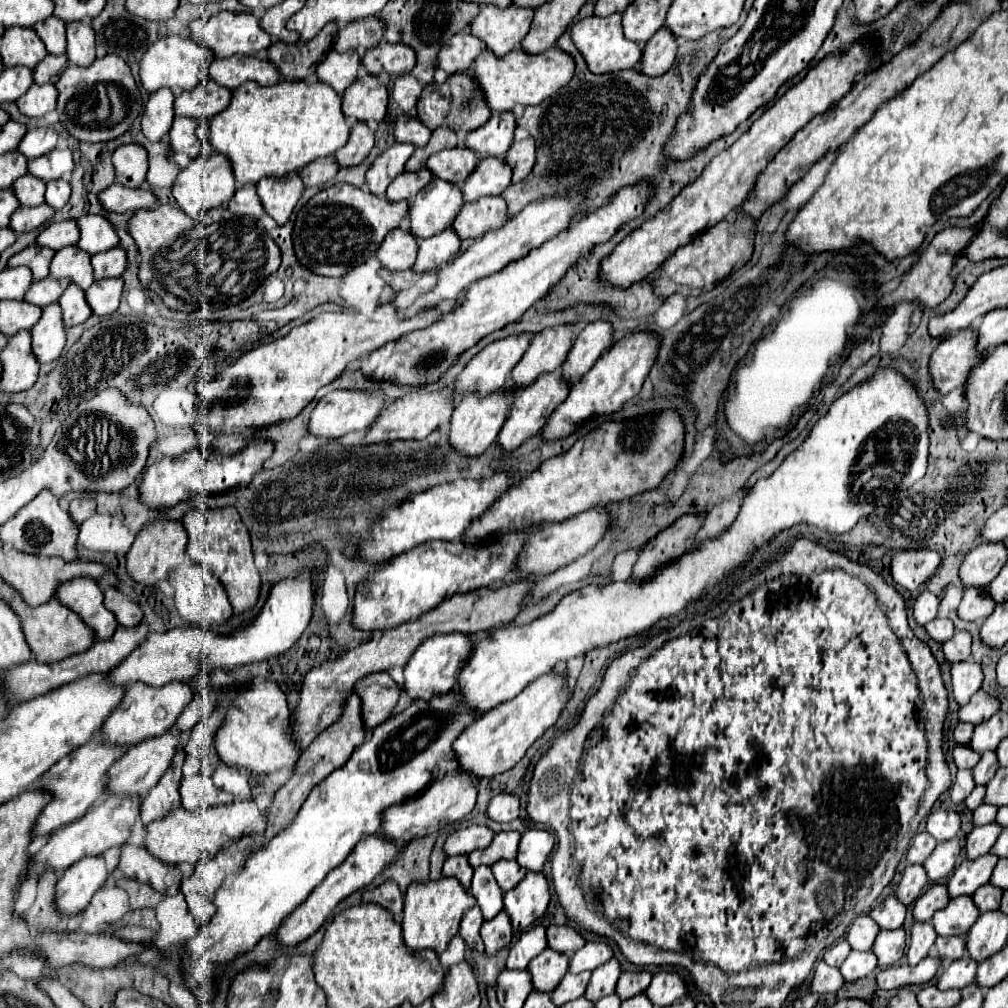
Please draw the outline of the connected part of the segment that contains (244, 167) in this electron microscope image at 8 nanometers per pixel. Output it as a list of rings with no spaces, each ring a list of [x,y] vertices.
[[[247,81],[247,83],[243,83],[243,85],[239,85],[233,93],[231,93],[231,103],[229,103],[229,107],[227,109],[223,109],[221,113],[217,113],[213,119],[208,122],[209,129],[206,128],[206,123],[201,122],[195,134],[197,138],[202,142],[211,143],[211,147],[217,151],[217,153],[221,153],[221,155],[225,155],[229,161],[231,161],[231,167],[233,167],[233,175],[235,175],[235,179],[239,181],[239,183],[257,183],[261,177],[283,177],[283,175],[287,175],[287,173],[293,173],[293,171],[299,171],[299,169],[303,169],[307,163],[311,163],[311,161],[315,161],[315,159],[319,159],[319,157],[327,157],[327,155],[333,155],[339,147],[343,147],[345,143],[347,143],[347,139],[349,139],[349,133],[351,133],[351,129],[347,127],[347,123],[345,123],[345,115],[341,113],[341,97],[329,87],[329,85],[325,85],[325,83],[311,83],[311,85],[307,85],[305,81],[281,81],[281,83],[277,83],[277,85],[271,85],[271,87],[261,87],[261,85],[257,85],[255,81]]]

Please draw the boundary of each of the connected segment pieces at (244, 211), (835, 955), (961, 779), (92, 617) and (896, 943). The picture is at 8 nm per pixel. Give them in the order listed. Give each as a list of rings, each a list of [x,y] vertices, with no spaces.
[[[249,185],[249,187],[239,187],[239,189],[235,191],[235,195],[229,199],[227,209],[229,209],[231,213],[235,213],[235,215],[247,215],[247,217],[255,217],[255,219],[265,213],[253,185]]]
[[[839,939],[831,949],[825,951],[823,961],[825,961],[827,965],[831,965],[831,967],[839,967],[839,965],[845,961],[845,957],[849,955],[849,951],[851,951],[849,943],[847,943],[845,939]]]
[[[961,769],[957,771],[957,777],[949,789],[949,797],[953,803],[961,803],[971,791],[975,789],[975,783],[973,783],[973,771],[969,769]]]
[[[73,579],[69,583],[63,583],[61,589],[57,589],[57,599],[73,609],[89,629],[93,629],[95,639],[109,639],[113,637],[117,629],[117,619],[111,611],[103,605],[103,593],[97,589],[95,581],[91,579]]]
[[[903,929],[879,931],[871,951],[875,953],[877,965],[881,969],[895,965],[897,961],[903,959],[903,953],[905,953],[905,931]]]

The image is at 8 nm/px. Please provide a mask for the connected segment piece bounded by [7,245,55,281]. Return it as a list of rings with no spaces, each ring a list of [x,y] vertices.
[[[31,245],[23,251],[19,251],[17,255],[13,255],[7,263],[7,267],[19,267],[19,265],[25,265],[31,269],[33,273],[33,279],[35,281],[41,281],[49,275],[49,263],[53,259],[55,251],[47,249],[47,247],[37,247],[37,245]]]

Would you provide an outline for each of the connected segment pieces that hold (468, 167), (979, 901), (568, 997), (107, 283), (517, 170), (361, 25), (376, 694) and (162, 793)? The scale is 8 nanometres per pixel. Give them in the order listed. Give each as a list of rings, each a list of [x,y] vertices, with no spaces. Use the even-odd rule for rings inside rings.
[[[467,147],[461,149],[445,149],[439,151],[437,155],[429,157],[427,161],[427,169],[431,171],[431,175],[455,183],[455,185],[463,185],[469,177],[469,173],[473,173],[475,169],[475,153]]]
[[[983,885],[981,889],[977,889],[977,893],[973,895],[973,903],[977,905],[977,909],[981,913],[987,913],[987,911],[995,911],[999,909],[999,903],[1001,903],[1001,895],[1003,891],[993,887],[993,885]]]
[[[587,971],[585,973],[579,973],[579,975],[567,973],[561,979],[561,983],[557,985],[557,989],[551,993],[551,1001],[557,1007],[561,1007],[561,1005],[565,1005],[565,1003],[569,1003],[573,999],[579,999],[585,993],[585,987],[589,983],[589,977],[591,977],[591,973],[587,973]]]
[[[101,279],[95,281],[87,291],[85,291],[85,301],[91,307],[93,315],[105,317],[113,315],[119,307],[119,299],[123,293],[123,279]]]
[[[531,137],[513,143],[505,155],[505,163],[513,169],[513,183],[523,181],[535,163],[535,141]]]
[[[369,17],[365,21],[353,21],[347,27],[343,25],[337,33],[337,39],[333,43],[335,51],[347,51],[347,49],[371,49],[383,39],[383,25],[375,17]]]
[[[373,673],[363,677],[353,687],[353,693],[361,699],[361,719],[367,729],[383,723],[403,693],[397,683],[391,681],[387,673]]]
[[[177,749],[169,769],[163,773],[159,783],[149,791],[147,797],[141,799],[141,821],[147,825],[171,809],[181,805],[179,799],[179,781],[181,781],[181,767],[185,763],[185,751]]]

